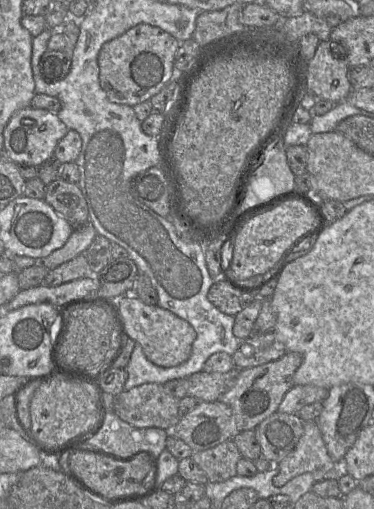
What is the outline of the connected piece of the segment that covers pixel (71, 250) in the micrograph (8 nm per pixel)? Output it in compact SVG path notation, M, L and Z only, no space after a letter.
M88 223L82 229L73 231L63 247L38 261L48 270L53 270L57 266L82 254L90 246L96 235L96 230Z

